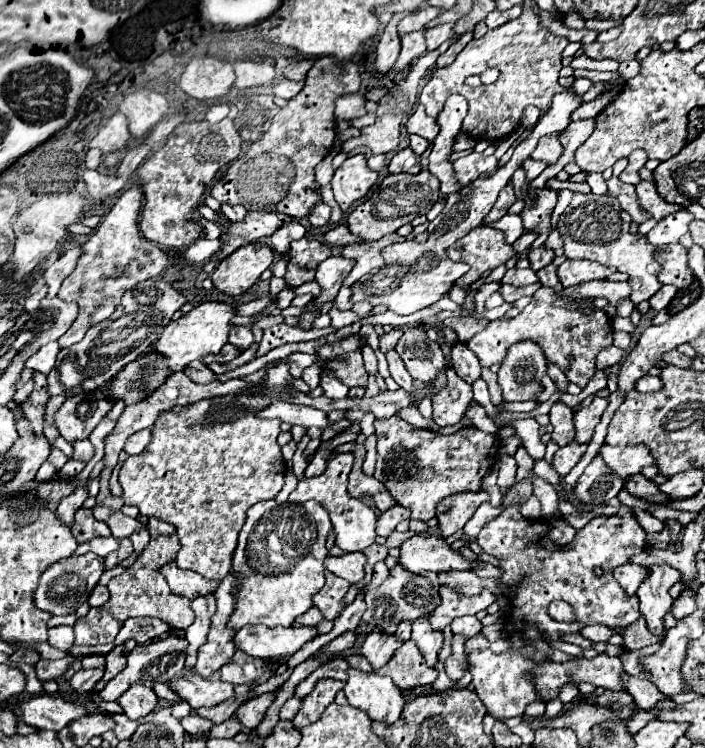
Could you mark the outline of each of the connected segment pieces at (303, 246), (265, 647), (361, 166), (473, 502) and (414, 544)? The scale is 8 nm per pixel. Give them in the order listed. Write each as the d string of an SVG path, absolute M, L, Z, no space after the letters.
M299 239L295 243L291 243L291 261L289 261L289 269L287 269L287 285L291 289L299 287L305 281L313 279L313 269L327 257L331 257L331 249L329 245L321 243L321 241L311 241L311 239Z
M251 625L243 627L233 643L237 649L253 657L263 659L283 659L299 651L307 641L315 639L317 627L263 627Z
M353 155L333 175L331 187L335 193L335 201L343 211L347 211L355 201L363 199L369 193L375 181L377 173L367 167L365 157Z
M477 491L477 493L457 493L457 495L451 495L451 497L443 499L437 505L439 533L443 537L451 537L459 529L463 529L463 525L473 517L473 513L477 511L477 507L483 501L489 501L489 495L483 493L483 491Z
M431 533L429 537L411 537L399 547L397 563L411 573L425 571L453 571L453 569L469 569L471 565L453 551L443 537Z

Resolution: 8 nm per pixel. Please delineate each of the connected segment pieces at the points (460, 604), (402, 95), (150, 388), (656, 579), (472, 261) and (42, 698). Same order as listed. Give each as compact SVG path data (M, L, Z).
M441 587L439 595L441 595L439 607L435 607L435 611L427 617L431 623L431 629L435 629L435 631L443 631L453 619L463 617L463 615L475 615L477 611L487 609L495 601L495 595L491 591L483 591L479 595L465 597L449 587Z
M425 53L423 57L419 57L419 59L413 63L409 75L407 75L403 81L395 83L395 89L389 89L389 91L383 95L383 99L379 101L377 121L375 121L373 125L369 125L369 127L363 127L359 137L353 137L353 139L345 141L345 143L343 143L343 151L345 151L345 153L351 153L355 147L361 147L361 145L367 145L367 147L373 151L373 155L387 155L387 153L395 151L397 145L399 145L401 123L403 123L403 119L407 119L407 117L411 115L413 105L415 105L417 95L419 95L419 83L421 83L421 79L425 77L427 69L431 69L433 65L435 65L435 57L431 57L431 53Z
M149 351L123 367L115 379L107 381L105 391L113 401L123 399L125 405L135 405L159 389L167 377L167 359L163 359L163 355L155 355L155 351Z
M667 565L663 567L649 567L649 577L637 589L641 601L641 613L647 621L647 629L659 637L665 635L663 617L673 605L669 595L669 587L679 581L679 573Z
M481 225L479 229L467 233L463 239L455 241L447 255L453 261L463 261L471 269L463 279L459 279L461 289L469 289L469 285L477 279L481 279L487 271L503 265L511 257L515 257L513 245L505 241L505 233L487 225Z
M45 693L31 697L29 701L21 701L17 707L27 725L51 731L61 731L69 725L69 721L87 713L83 707L71 701L63 701L61 697L51 697Z

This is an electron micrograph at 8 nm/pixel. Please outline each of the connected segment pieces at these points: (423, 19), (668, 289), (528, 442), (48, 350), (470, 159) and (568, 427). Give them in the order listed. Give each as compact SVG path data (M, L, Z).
M427 5L427 7L423 7L423 9L419 9L419 11L415 11L415 13L407 15L407 17L403 17L401 23L399 23L399 35L407 35L407 33L413 33L413 31L425 29L425 25L427 25L429 21L433 21L439 13L441 13L441 11L439 11L437 7L429 7L429 5Z
M663 285L663 287L649 299L651 309L653 309L653 311L663 311L663 309L671 303L671 299L675 297L675 293L677 293L677 287L675 287L675 285Z
M525 417L525 419L513 419L505 423L507 427L513 427L515 433L523 439L525 449L529 451L529 455L533 459L541 459L545 455L545 445L539 439L539 423L533 417Z
M57 341L47 343L47 345L41 347L35 355L31 355L31 359L29 359L27 365L31 365L31 367L41 367L41 361L45 361L44 374L48 374L55 366L57 353L59 353L59 343L57 343Z
M469 153L465 157L459 157L453 161L455 167L455 177L461 185L469 185L479 177L479 173L491 175L497 170L498 160L495 157L485 157L481 153Z
M555 403L549 411L549 419L553 425L551 441L557 443L559 447L565 447L575 439L575 429L573 429L573 411L571 407L563 403Z

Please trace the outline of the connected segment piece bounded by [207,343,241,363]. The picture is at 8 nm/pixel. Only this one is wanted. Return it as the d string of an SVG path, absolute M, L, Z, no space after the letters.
M227 343L227 347L223 347L219 355L209 355L209 357L207 357L207 363L213 363L213 361L229 363L229 361L231 361L231 359L235 359L239 353L241 353L241 349L239 349L239 347L235 347L235 345Z

